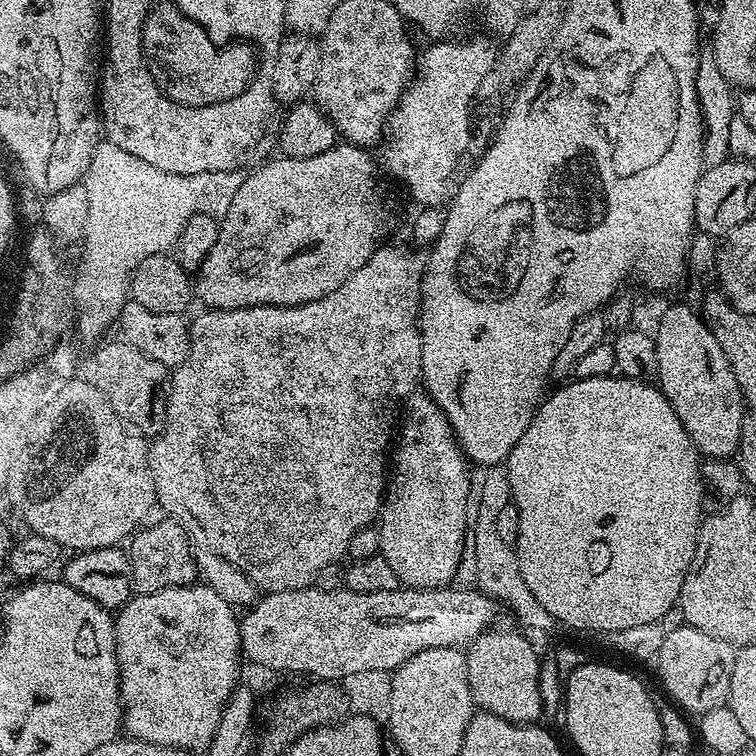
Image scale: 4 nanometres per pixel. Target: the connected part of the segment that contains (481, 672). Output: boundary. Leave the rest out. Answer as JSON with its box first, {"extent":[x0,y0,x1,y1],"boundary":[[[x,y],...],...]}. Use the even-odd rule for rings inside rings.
{"extent":[467,627,544,726],"boundary":[[[500,627],[486,629],[477,640],[467,645],[472,703],[479,711],[494,714],[510,724],[528,726],[539,721],[536,719],[544,708],[544,700],[540,697],[540,656],[519,627]]]}

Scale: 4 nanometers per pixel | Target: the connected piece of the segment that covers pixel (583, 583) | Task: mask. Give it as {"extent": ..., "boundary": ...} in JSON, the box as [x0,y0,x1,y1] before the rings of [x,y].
{"extent":[506,374,702,634],"boundary":[[[619,374],[603,376],[602,378],[586,378],[585,380],[573,379],[571,383],[572,384],[566,385],[565,388],[558,389],[552,397],[549,395],[547,399],[537,407],[536,414],[532,417],[532,421],[526,430],[526,434],[522,434],[522,438],[518,438],[514,450],[510,453],[506,461],[508,481],[512,487],[511,499],[514,501],[516,509],[520,511],[520,533],[518,534],[514,547],[516,549],[516,557],[520,563],[520,569],[522,570],[522,578],[526,578],[526,586],[530,586],[530,594],[534,594],[534,598],[538,598],[538,602],[542,602],[542,606],[546,606],[546,610],[552,616],[553,621],[560,623],[561,620],[561,622],[568,628],[585,628],[588,632],[603,634],[606,632],[613,632],[614,630],[626,630],[630,626],[655,624],[660,621],[662,614],[666,614],[666,610],[677,607],[680,591],[682,590],[682,582],[686,578],[688,567],[694,558],[696,536],[700,532],[702,523],[702,485],[700,483],[701,457],[693,446],[692,439],[686,434],[686,430],[682,426],[678,414],[674,414],[670,402],[662,393],[660,393],[659,387],[652,385],[651,388],[651,383],[643,380],[629,380]]]}

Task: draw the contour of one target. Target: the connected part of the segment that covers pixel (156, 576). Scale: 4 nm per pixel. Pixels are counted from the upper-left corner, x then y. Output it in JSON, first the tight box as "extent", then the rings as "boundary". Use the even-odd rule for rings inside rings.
{"extent":[126,518,198,596],"boundary":[[[171,518],[163,519],[157,524],[149,523],[141,527],[127,545],[126,551],[132,571],[132,590],[137,596],[154,594],[168,587],[182,587],[197,583],[198,569],[196,556],[194,551],[192,552],[193,541],[179,522]]]}

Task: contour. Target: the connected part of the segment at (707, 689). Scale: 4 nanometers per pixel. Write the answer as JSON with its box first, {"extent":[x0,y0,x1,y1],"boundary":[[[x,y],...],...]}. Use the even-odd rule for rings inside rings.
{"extent":[654,627,737,714],"boundary":[[[683,627],[664,633],[662,650],[658,650],[654,667],[660,675],[667,699],[685,713],[699,714],[727,705],[730,678],[734,674],[737,649],[714,634],[702,634],[697,628]]]}

